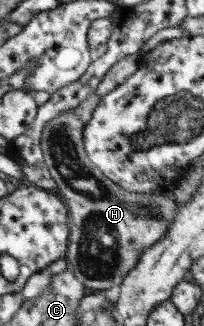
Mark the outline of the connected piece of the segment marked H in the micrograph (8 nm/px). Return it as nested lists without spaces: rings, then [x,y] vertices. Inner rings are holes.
[[[67,110],[58,114],[44,127],[42,148],[46,164],[58,184],[58,193],[67,201],[71,210],[71,242],[67,250],[66,260],[73,273],[85,283],[88,291],[115,292],[125,277],[135,269],[142,254],[155,245],[157,241],[167,237],[167,229],[177,215],[179,204],[167,198],[163,191],[139,194],[131,192],[113,182],[103,171],[91,161],[85,150],[86,123],[75,110]]]

